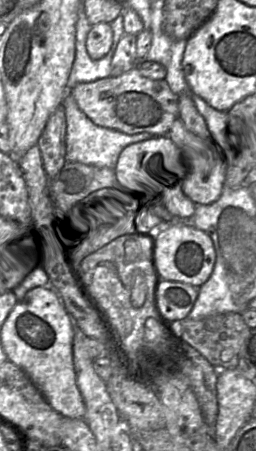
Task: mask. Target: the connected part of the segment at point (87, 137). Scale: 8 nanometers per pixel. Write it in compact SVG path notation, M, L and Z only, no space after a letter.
M69 91L63 99L62 106L66 119L65 163L78 162L103 169L114 169L121 152L128 145L153 138L169 137L150 133L128 135L117 130L97 126L79 109Z

